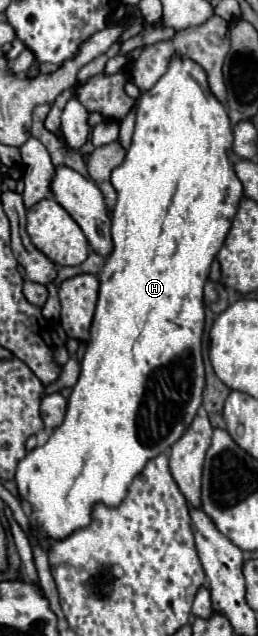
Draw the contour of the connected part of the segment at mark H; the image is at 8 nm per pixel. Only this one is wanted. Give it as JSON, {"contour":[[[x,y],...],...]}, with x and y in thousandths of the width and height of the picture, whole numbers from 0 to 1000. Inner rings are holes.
{"contour":[[[690,85],[667,88],[643,116],[574,142],[550,148],[543,154],[543,167],[535,167],[535,179],[527,179],[527,201],[519,201],[519,214],[512,214],[512,226],[488,239],[481,255],[434,270],[434,292],[457,302],[457,318],[450,327],[434,333],[434,381],[442,381],[442,396],[419,399],[403,418],[395,418],[395,431],[388,431],[388,462],[380,462],[380,481],[372,481],[372,494],[364,494],[364,506],[357,506],[357,525],[349,525],[349,538],[318,566],[318,585],[310,594],[295,601],[295,607],[279,610],[279,619],[264,626],[264,645],[256,645],[256,657],[240,664],[233,673],[209,676],[209,682],[194,686],[194,692],[171,701],[132,704],[124,711],[109,711],[62,736],[62,761],[70,761],[70,774],[78,783],[101,783],[124,792],[124,811],[140,818],[140,836],[147,846],[171,849],[178,843],[194,846],[256,846],[264,840],[279,840],[302,830],[326,830],[349,824],[349,805],[357,796],[372,789],[395,789],[411,796],[457,796],[481,780],[488,770],[504,764],[504,758],[519,755],[519,748],[558,736],[558,730],[643,711],[698,686],[705,679],[736,670],[736,664],[752,660],[775,635],[783,635],[783,616],[798,607],[791,597],[791,572],[783,572],[783,522],[791,522],[791,469],[783,469],[783,453],[791,443],[806,440],[806,428],[814,428],[814,415],[837,406],[884,362],[891,362],[891,349],[915,336],[922,318],[938,311],[938,286],[915,280],[907,270],[907,239],[899,239],[899,195],[884,186],[884,176],[868,170],[868,164],[822,148],[814,135],[806,135],[806,123],[798,123],[798,110],[767,101],[744,97],[736,91],[705,91]]]}

